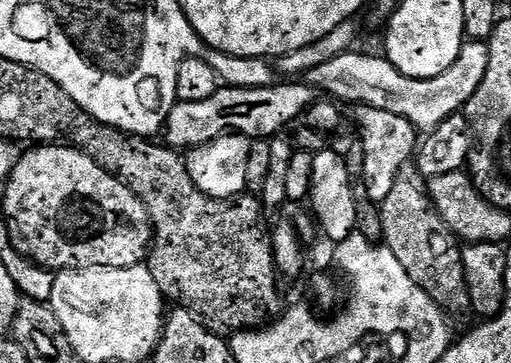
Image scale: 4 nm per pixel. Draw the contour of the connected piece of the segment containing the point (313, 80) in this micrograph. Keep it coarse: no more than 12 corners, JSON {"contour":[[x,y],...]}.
{"contour":[[465,40],[417,81],[387,56],[343,53],[307,84],[345,106],[402,115],[417,131],[461,112],[490,63]]}

